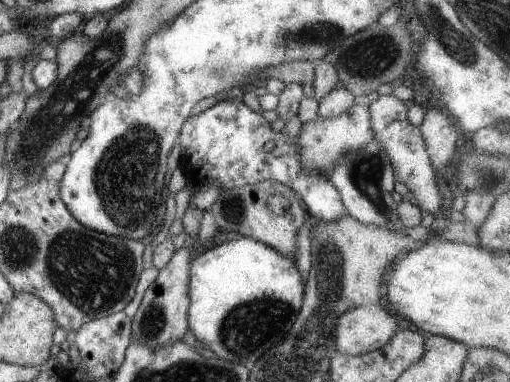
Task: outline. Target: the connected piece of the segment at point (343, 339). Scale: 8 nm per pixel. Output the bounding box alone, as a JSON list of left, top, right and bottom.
[331,303,400,356]

